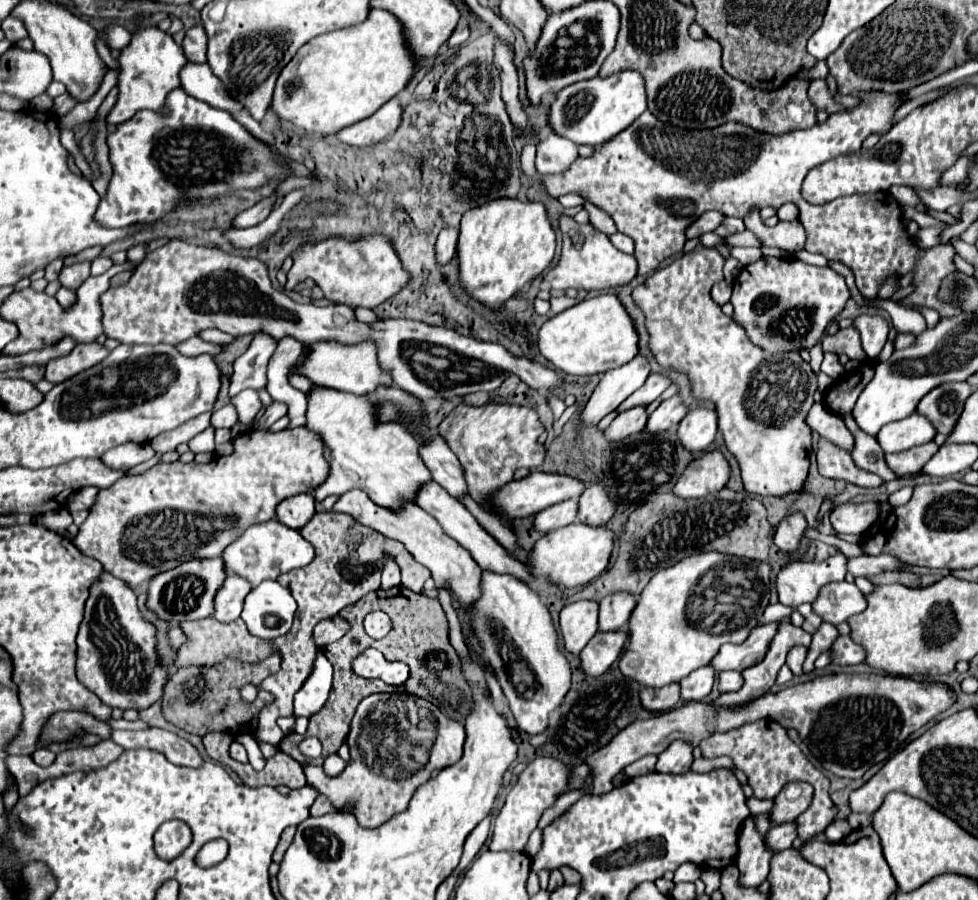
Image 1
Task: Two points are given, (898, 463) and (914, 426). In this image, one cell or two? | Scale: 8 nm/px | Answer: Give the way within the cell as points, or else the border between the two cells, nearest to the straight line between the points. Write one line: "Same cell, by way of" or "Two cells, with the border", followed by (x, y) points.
Two cells, with the border (885, 455), (896, 454), (896, 452), (904, 452), (904, 450), (913, 448), (914, 446), (921, 446), (926, 442), (933, 441)

